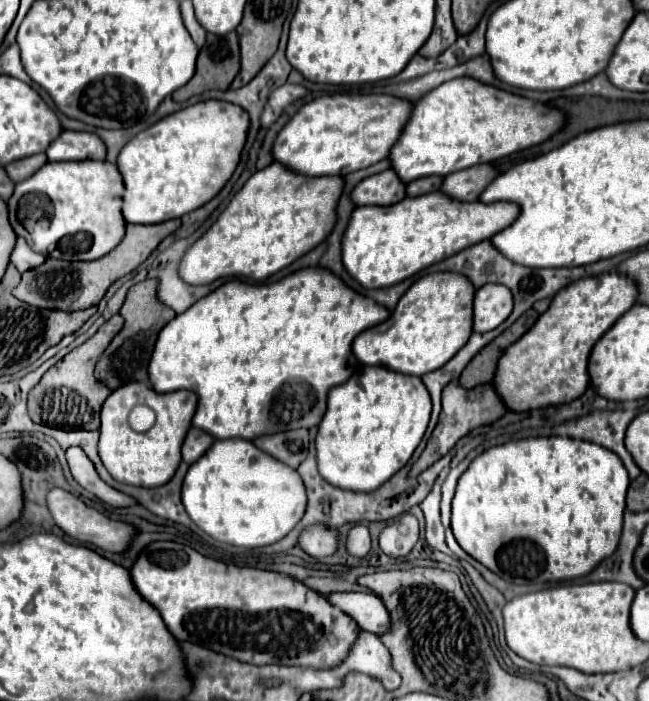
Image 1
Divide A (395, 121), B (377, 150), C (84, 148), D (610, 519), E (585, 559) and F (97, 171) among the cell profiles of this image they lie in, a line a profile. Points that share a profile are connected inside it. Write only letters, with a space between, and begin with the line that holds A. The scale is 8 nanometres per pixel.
A B
C
D E
F

